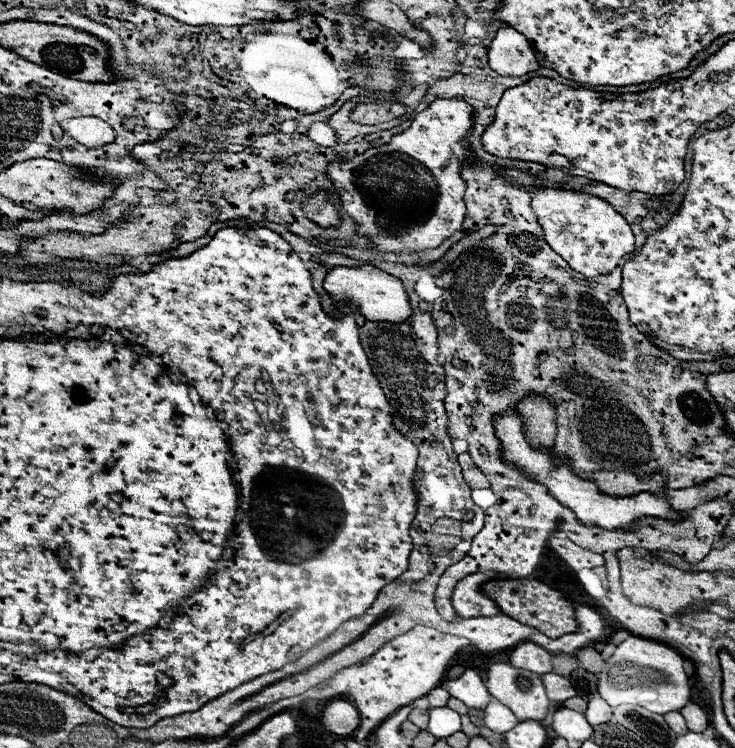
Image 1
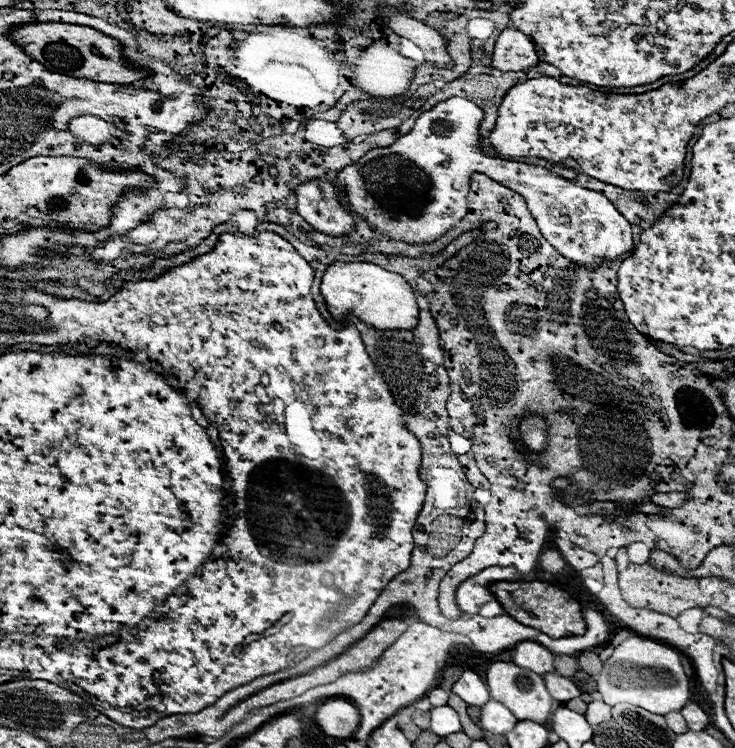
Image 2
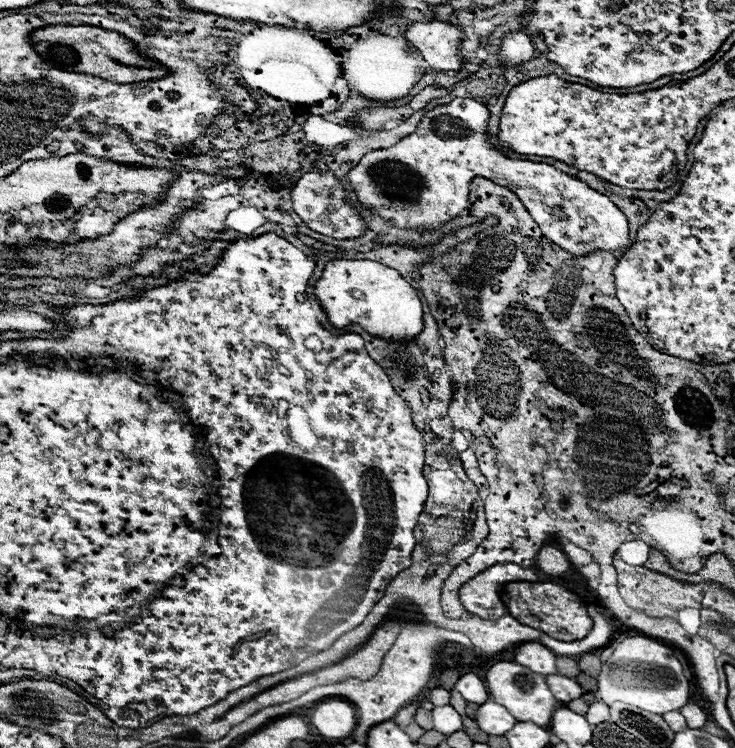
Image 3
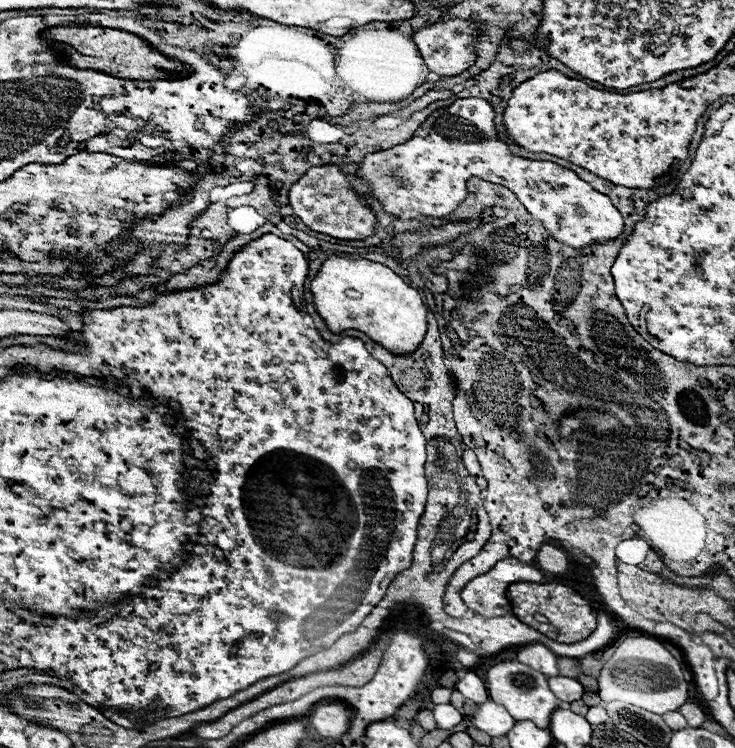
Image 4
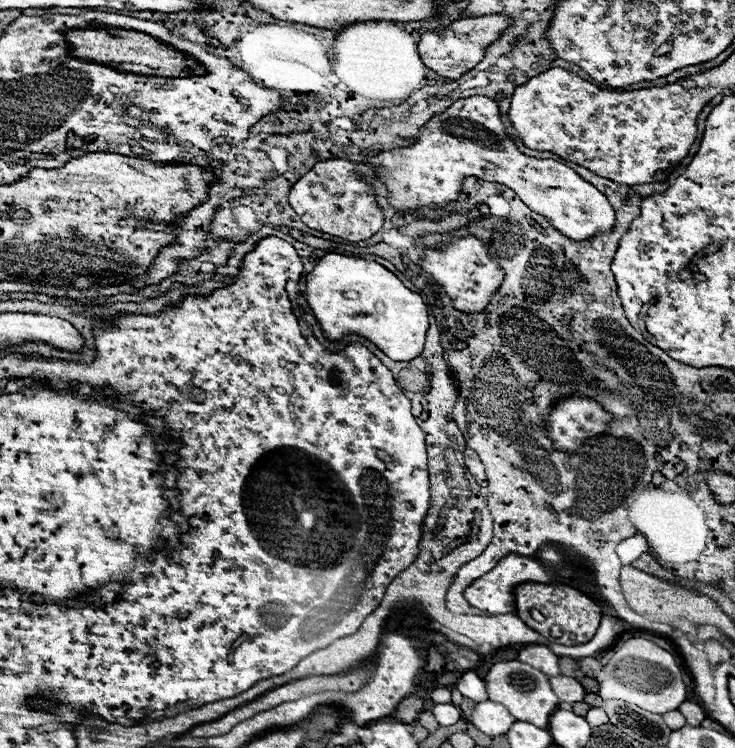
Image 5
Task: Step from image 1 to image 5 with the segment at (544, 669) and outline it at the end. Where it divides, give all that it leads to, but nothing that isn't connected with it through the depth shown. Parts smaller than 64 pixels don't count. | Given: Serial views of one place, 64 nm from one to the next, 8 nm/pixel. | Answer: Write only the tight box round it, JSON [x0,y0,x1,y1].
[518,644,558,676]

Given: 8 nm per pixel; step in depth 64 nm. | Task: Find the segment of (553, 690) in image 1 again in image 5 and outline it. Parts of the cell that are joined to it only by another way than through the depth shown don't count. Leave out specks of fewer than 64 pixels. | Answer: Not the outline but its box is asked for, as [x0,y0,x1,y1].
[550,674,586,704]

